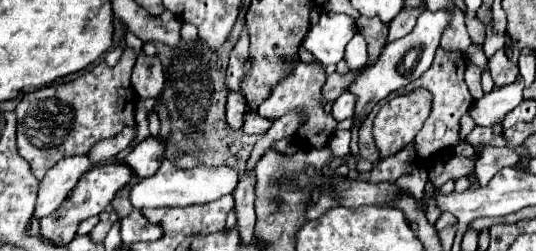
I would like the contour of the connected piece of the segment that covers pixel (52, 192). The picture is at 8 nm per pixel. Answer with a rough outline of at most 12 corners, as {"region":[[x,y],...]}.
{"region":[[86,156],[64,158],[40,180],[34,218],[58,210],[88,170]]}

